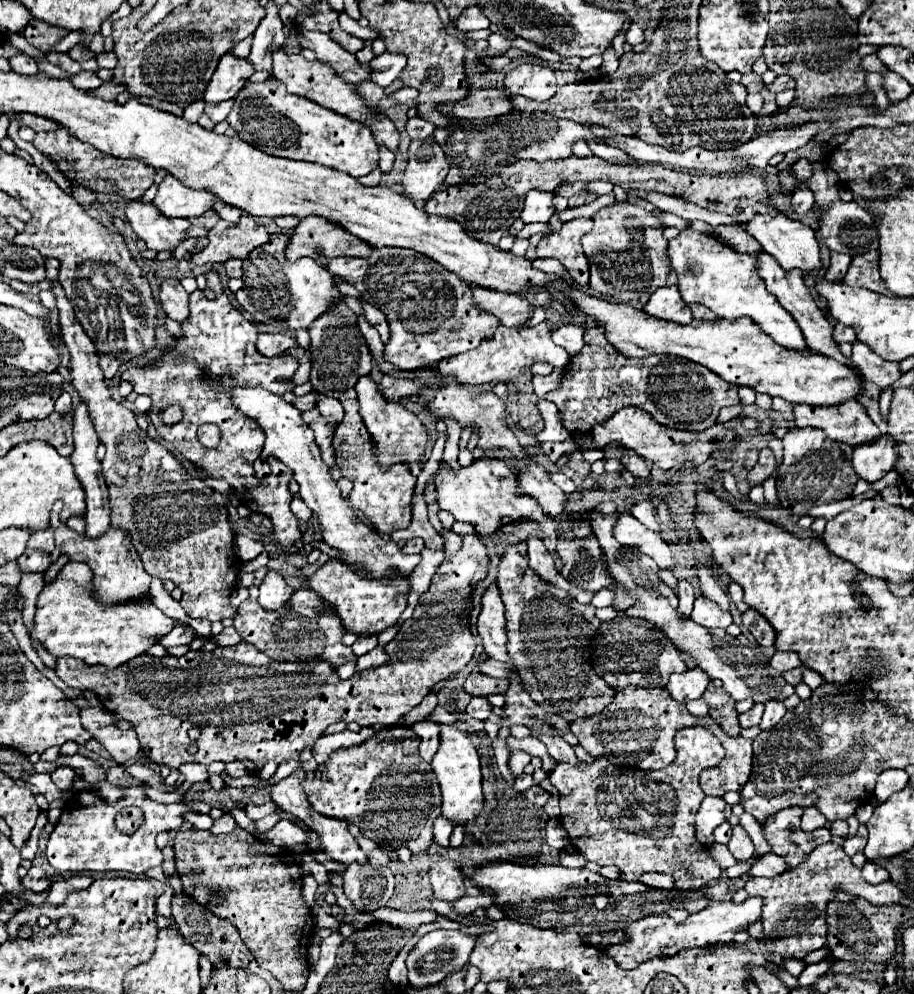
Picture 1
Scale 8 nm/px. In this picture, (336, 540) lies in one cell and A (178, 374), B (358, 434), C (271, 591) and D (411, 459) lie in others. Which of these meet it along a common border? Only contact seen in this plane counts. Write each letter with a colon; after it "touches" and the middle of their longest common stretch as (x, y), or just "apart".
A: touches (247, 414)
B: touches (351, 506)
C: apart
D: apart

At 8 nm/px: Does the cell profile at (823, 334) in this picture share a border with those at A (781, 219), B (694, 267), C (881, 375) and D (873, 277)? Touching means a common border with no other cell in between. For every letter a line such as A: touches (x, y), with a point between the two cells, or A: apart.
A: touches (780, 265)
B: touches (780, 303)
C: touches (852, 362)
D: apart

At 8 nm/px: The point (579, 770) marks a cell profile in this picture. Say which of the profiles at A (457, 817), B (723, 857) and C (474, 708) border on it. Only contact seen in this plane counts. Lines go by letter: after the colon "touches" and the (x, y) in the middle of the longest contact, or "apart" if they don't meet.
A: apart
B: touches (713, 858)
C: apart

